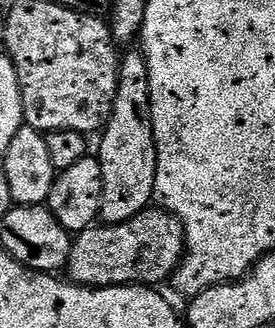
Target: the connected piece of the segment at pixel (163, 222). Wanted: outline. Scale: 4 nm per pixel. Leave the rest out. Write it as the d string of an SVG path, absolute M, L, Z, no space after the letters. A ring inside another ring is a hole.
M148 208L127 222L117 224L98 223L92 228L76 233L72 237L72 248L67 265L68 279L88 288L110 288L113 285L150 285L151 270L161 270L165 278L172 277L174 270L185 256L185 231L178 220L169 212Z

